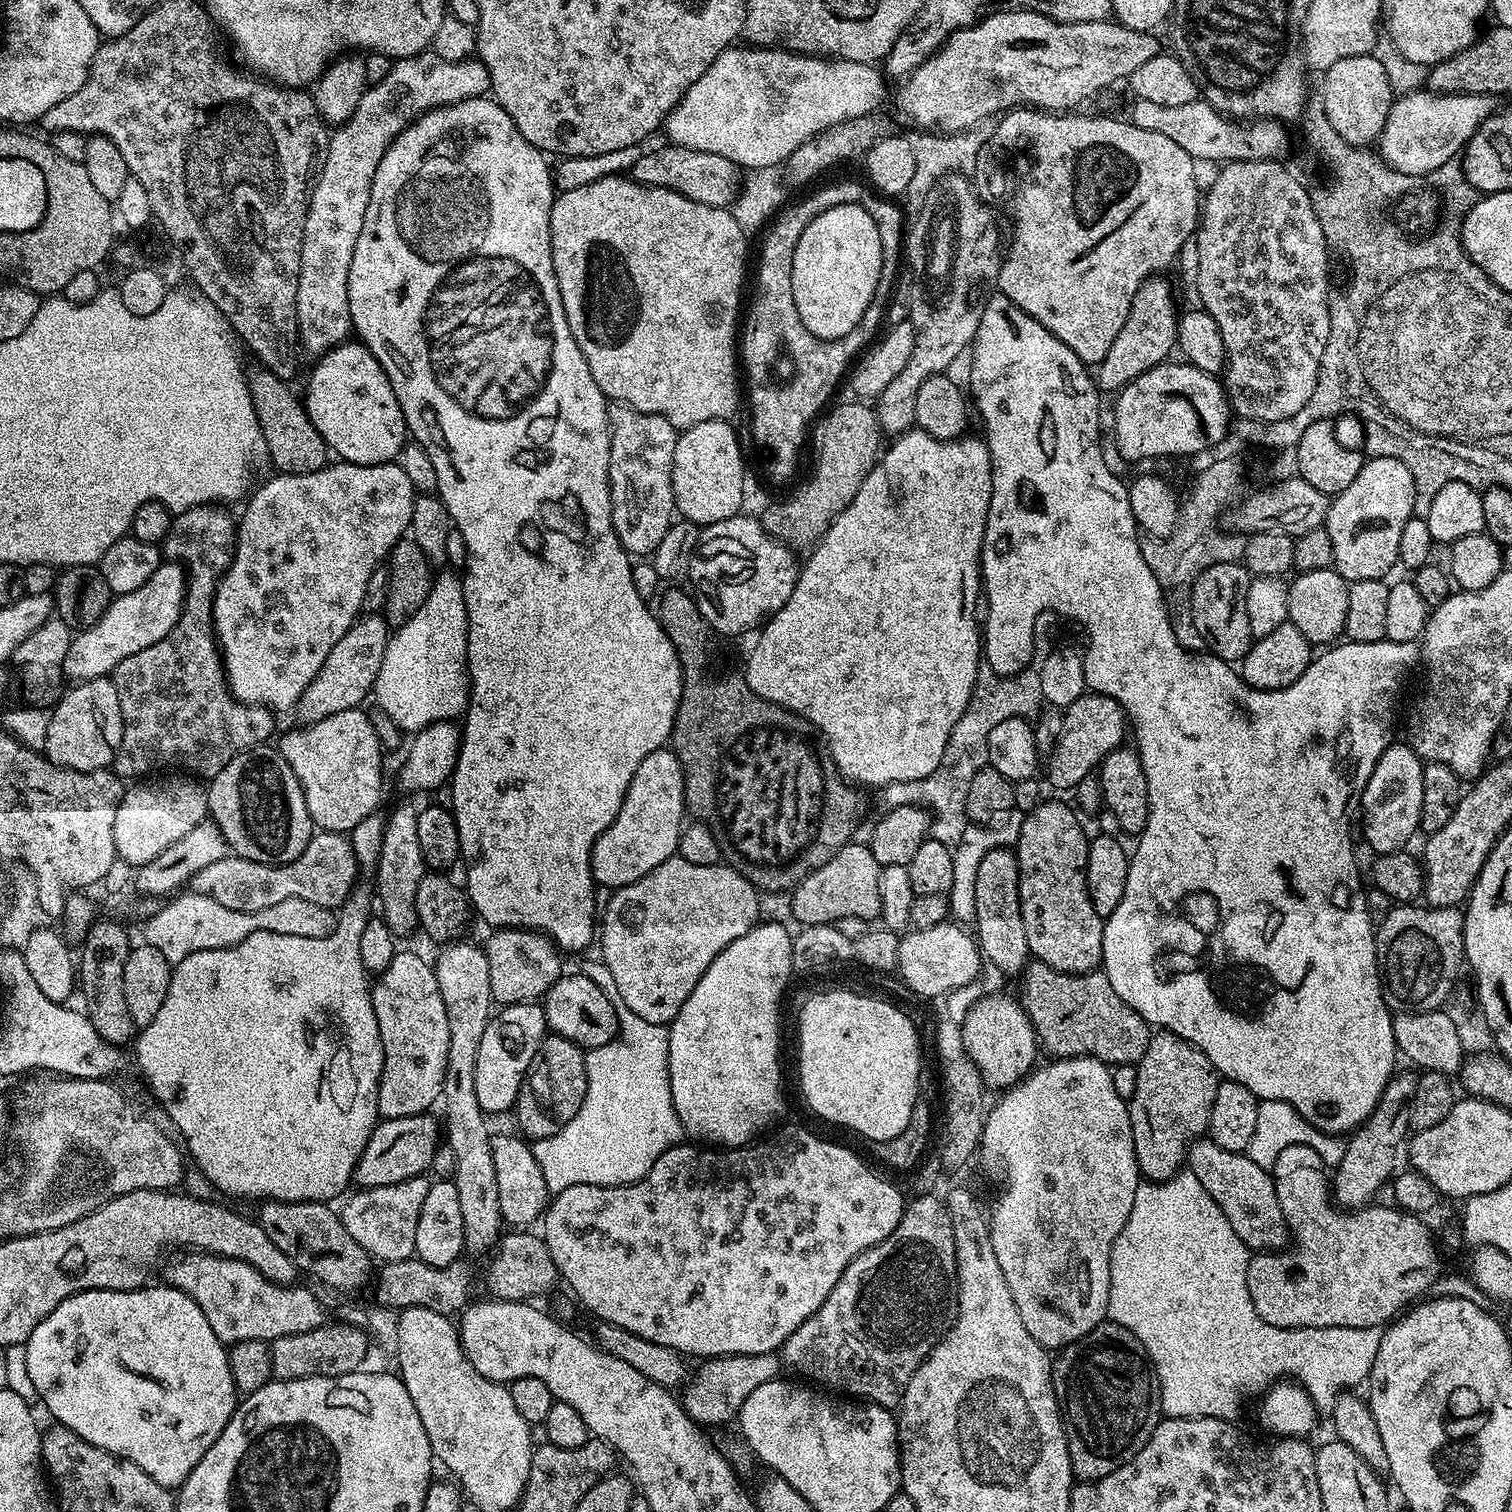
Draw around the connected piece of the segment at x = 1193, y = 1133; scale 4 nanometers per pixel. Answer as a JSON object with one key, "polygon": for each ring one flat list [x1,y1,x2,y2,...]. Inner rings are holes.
{"polygon":[[1163,1030,1153,1031,1146,1046,1146,1054,1142,1054,1139,1064,1135,1067,1137,1086,1133,1096,1128,1100,1128,1113,1140,1175,1148,1182,1169,1180,1171,1176,1181,1171,1188,1154,1188,1147,1207,1133,1210,1110,1214,1106,1214,1094,1218,1094,1221,1077,1201,1048,1195,1048,1193,1044,1178,1038,1173,1032]]}

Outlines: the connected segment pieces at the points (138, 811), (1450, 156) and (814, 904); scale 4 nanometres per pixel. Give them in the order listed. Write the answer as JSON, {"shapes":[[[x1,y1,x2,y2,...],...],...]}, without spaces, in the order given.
{"shapes":[[[192,778,180,779,184,780,149,779,133,783,136,785,125,791,118,814,114,814,114,846,119,859,133,866,150,862,158,858,166,846,174,846,178,838,190,834,190,830,209,815,205,785]],[[1423,90,1424,92,1408,92,1404,97,1393,99,1392,109,1386,118,1386,126,1382,130,1380,139,1378,141,1378,155,1381,160,1394,171,1400,171,1402,174,1410,175,1415,178,1427,177,1429,172,1432,172,1451,160,1456,160,1457,157,1463,153,1464,149,1468,147,1468,139,1482,126,1482,122,1486,122,1486,118,1490,118,1497,111,1498,100,1495,96,1475,96,1474,94,1441,94,1431,90]],[[849,842,842,846,842,850,838,850,838,854,834,854,834,858,830,858,830,862,826,862,822,866,818,866,810,875,808,875,801,884,796,885,790,892,790,903,794,910,794,918,797,925,807,926,810,924,836,924,837,922,844,922,840,920,873,920,875,921,880,915,880,870,881,865,874,858,871,847,867,843,856,844,857,842]]]}

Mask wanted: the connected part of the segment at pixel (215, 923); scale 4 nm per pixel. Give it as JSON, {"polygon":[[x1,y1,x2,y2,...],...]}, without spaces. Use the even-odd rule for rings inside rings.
{"polygon":[[192,892,190,898,192,912,161,910,143,921,143,943,154,946,154,950,160,951,162,958,166,958,166,962,173,966,198,950,233,948,242,942,242,938,258,930,270,930,274,934,298,934,298,938,322,938,333,935,335,930,337,913,303,898,288,898,257,913,226,910,226,906,214,902,214,898,206,898,206,894]]}

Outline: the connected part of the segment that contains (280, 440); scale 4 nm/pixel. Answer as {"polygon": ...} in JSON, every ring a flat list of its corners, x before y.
{"polygon":[[255,367,247,369,246,379,252,405,258,414,262,438,268,447,267,459,272,459,272,464,276,467,273,469,280,474,297,476,317,472,318,469,325,467,330,460,330,449,314,430,301,397,297,393,295,396,288,389,289,385,268,368]]}

